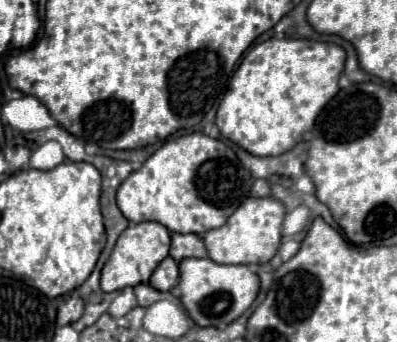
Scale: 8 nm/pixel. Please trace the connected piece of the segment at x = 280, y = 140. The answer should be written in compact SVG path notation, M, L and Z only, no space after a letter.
M269 38L255 44L243 56L233 74L231 86L225 92L217 110L219 132L251 152L253 156L279 156L301 142L303 132L311 130L319 112L339 92L339 76L345 66L345 50L333 42L317 42L307 38Z

